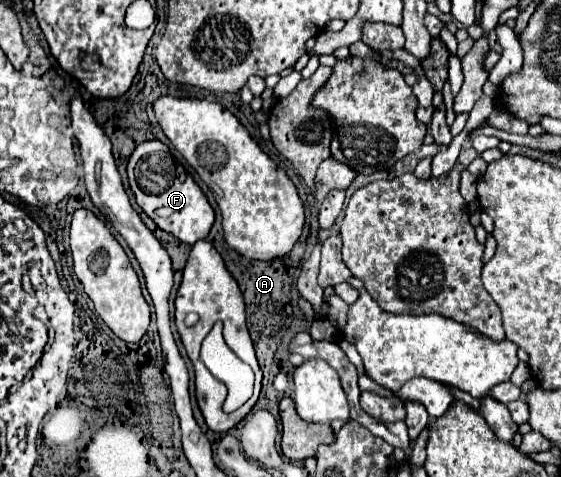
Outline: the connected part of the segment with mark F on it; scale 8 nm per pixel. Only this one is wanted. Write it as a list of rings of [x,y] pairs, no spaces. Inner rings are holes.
[[[152,139],[136,145],[134,153],[128,159],[128,179],[136,203],[144,209],[148,217],[152,217],[152,221],[160,229],[190,245],[208,235],[214,223],[214,209],[202,189],[192,179],[192,175],[172,157],[170,149],[162,141]]]

